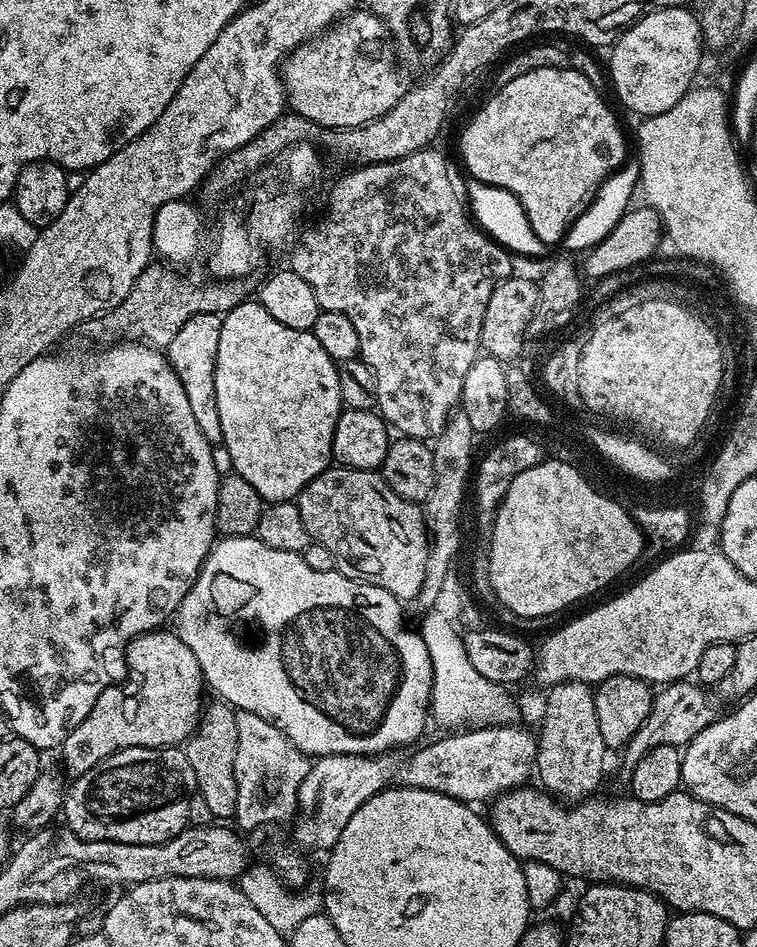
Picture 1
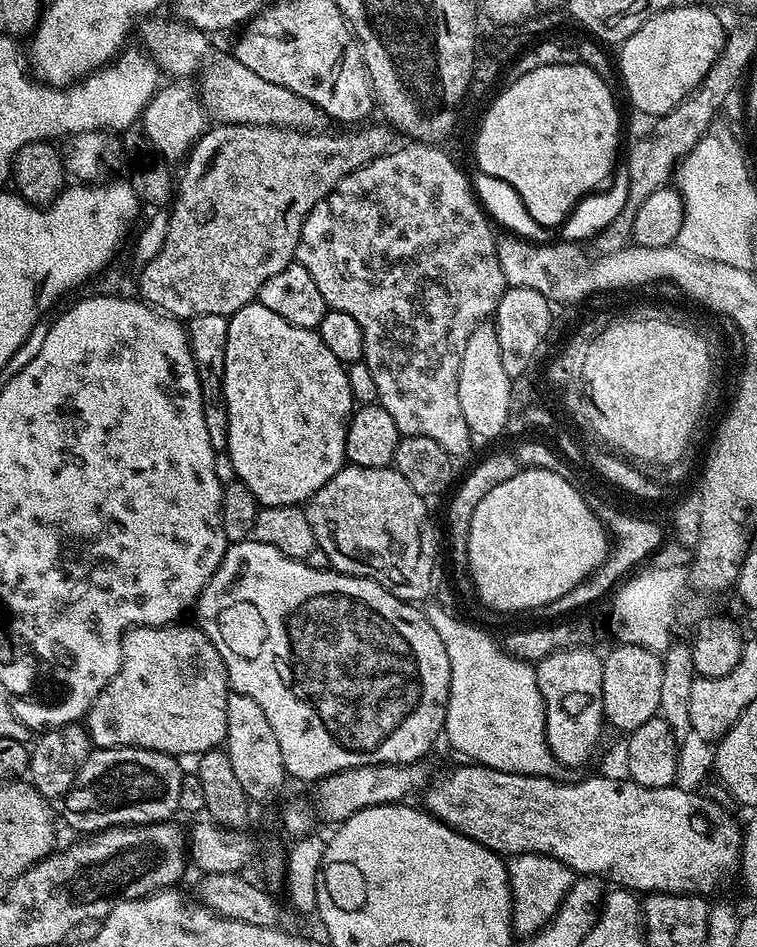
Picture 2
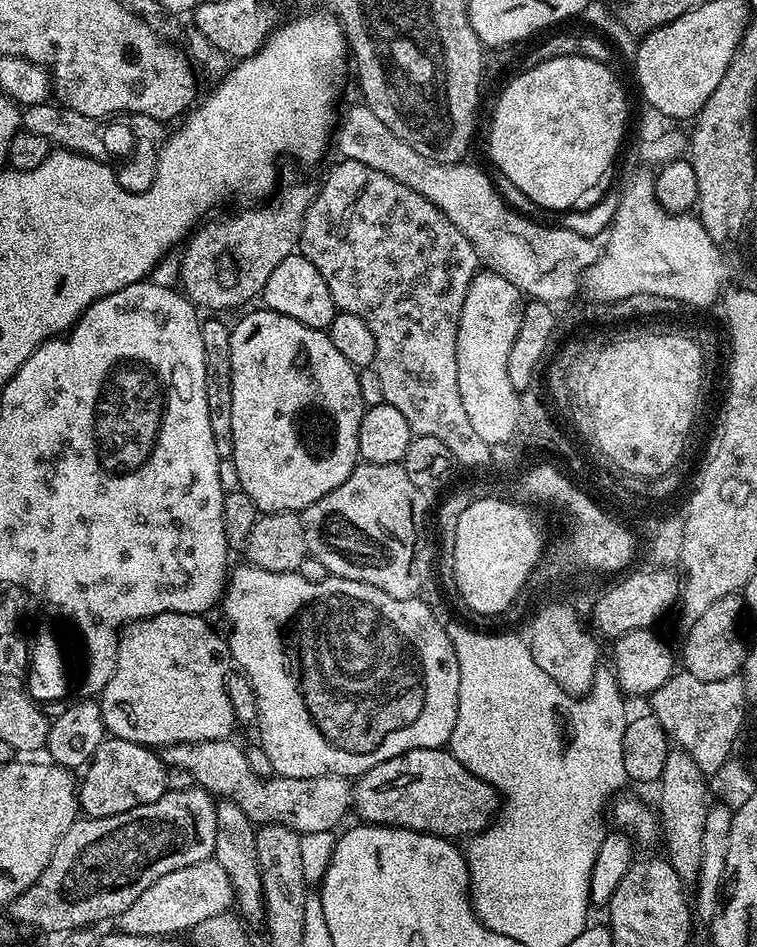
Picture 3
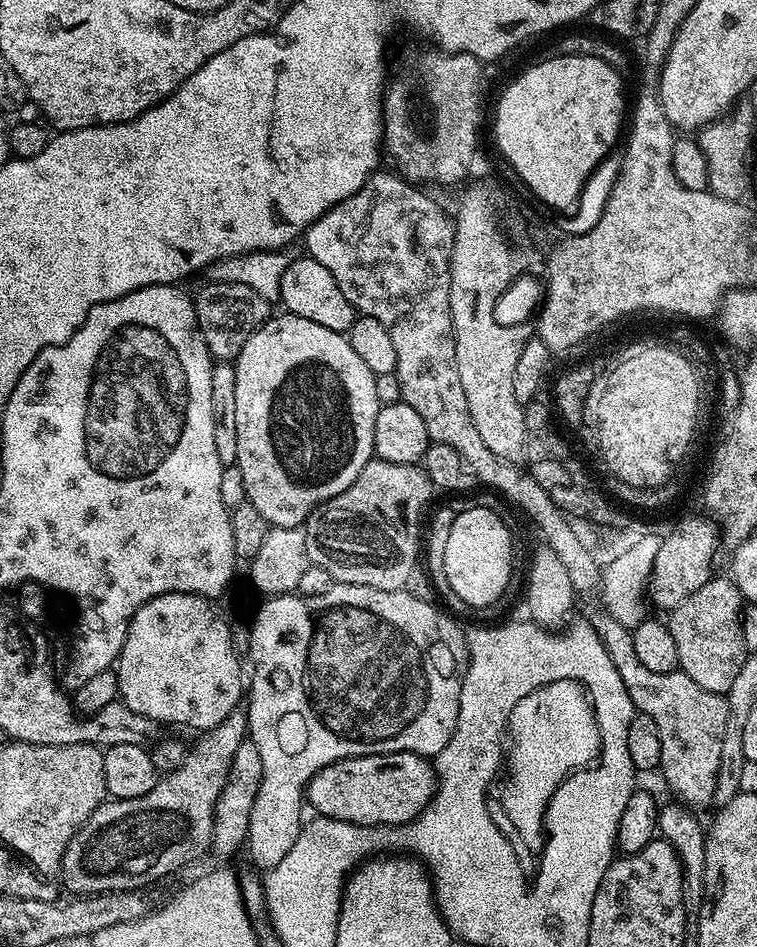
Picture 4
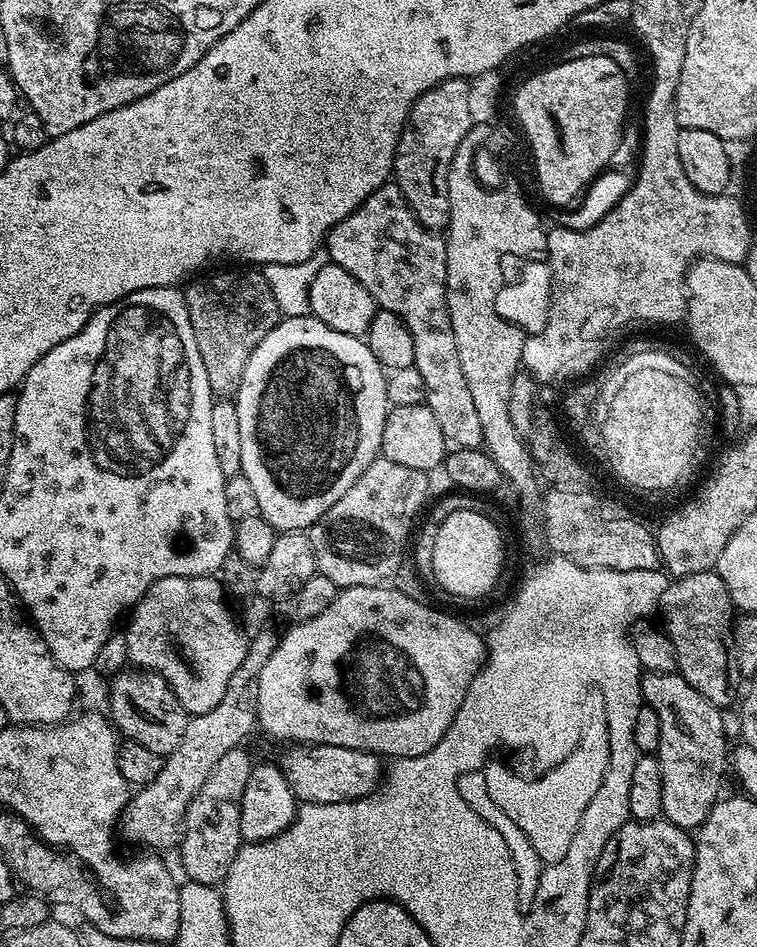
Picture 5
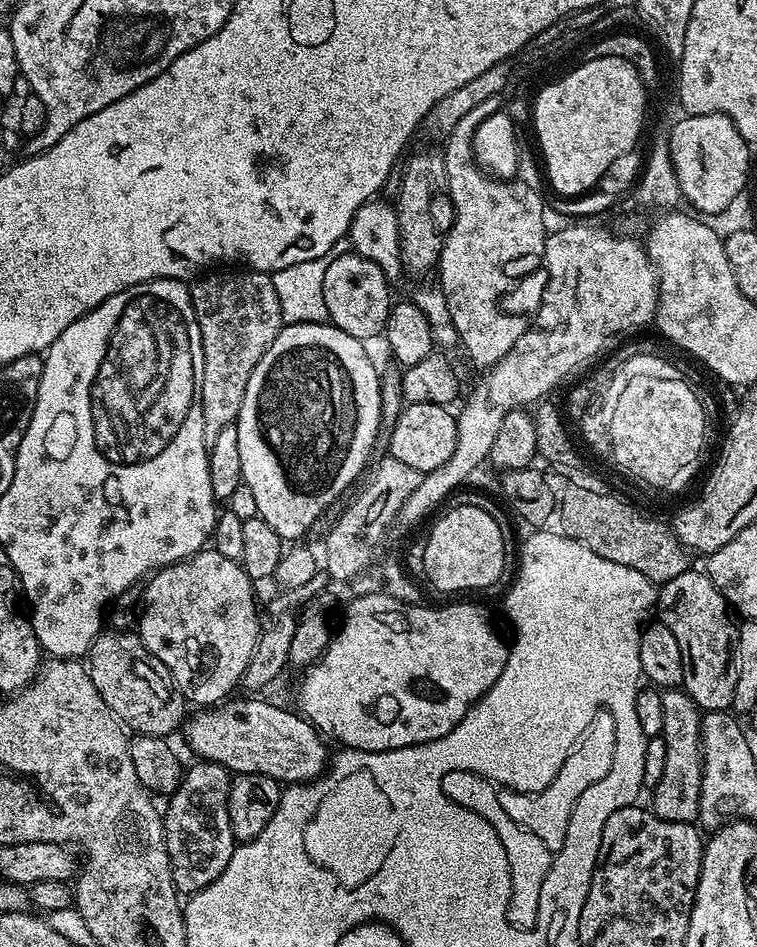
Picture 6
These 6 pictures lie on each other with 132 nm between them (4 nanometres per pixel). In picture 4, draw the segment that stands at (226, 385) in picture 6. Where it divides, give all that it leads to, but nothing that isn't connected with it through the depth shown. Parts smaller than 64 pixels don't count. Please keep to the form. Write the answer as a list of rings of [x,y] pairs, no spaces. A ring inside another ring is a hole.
[[[242,282],[205,283],[200,293],[195,293],[198,330],[208,347],[208,355],[216,362],[232,362],[239,356],[242,346],[273,315],[273,305],[258,290],[242,286]]]

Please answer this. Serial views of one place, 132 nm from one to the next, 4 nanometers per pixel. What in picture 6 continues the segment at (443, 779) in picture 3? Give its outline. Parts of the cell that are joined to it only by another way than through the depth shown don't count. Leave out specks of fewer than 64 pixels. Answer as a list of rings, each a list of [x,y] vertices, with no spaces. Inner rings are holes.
[[[229,698],[215,706],[204,706],[199,709],[197,716],[189,715],[183,725],[182,733],[192,747],[193,757],[201,761],[218,763],[232,774],[241,776],[262,776],[279,782],[281,785],[297,784],[303,786],[309,781],[323,776],[329,763],[330,751],[324,743],[325,737],[303,715],[295,711],[287,712],[268,700],[248,698],[252,700],[236,700]]]

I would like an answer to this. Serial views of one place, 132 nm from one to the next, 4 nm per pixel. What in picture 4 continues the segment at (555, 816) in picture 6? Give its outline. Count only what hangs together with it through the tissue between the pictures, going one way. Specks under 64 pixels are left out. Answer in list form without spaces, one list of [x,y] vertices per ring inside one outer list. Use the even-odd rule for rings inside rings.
[[[552,684],[552,688],[544,688],[544,692],[536,692],[536,696],[528,696],[528,700],[524,700],[524,704],[532,704],[532,712],[528,712],[528,716],[524,716],[524,704],[516,704],[516,712],[512,712],[512,728],[516,728],[516,732],[512,732],[512,738],[506,742],[508,781],[504,784],[504,796],[501,795],[499,801],[506,814],[510,814],[510,822],[514,822],[518,834],[522,834],[522,842],[530,846],[533,854],[544,849],[544,822],[549,802],[556,795],[558,786],[565,783],[575,770],[595,763],[600,755],[601,736],[595,710],[592,704],[584,704],[585,696],[580,696],[580,688],[576,688],[576,684]],[[524,720],[532,720],[532,728],[524,728]]]

